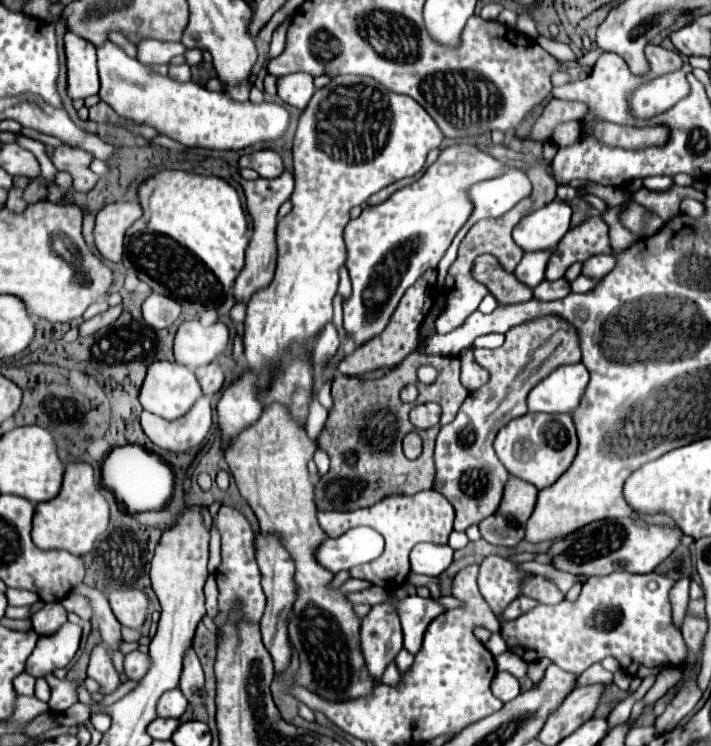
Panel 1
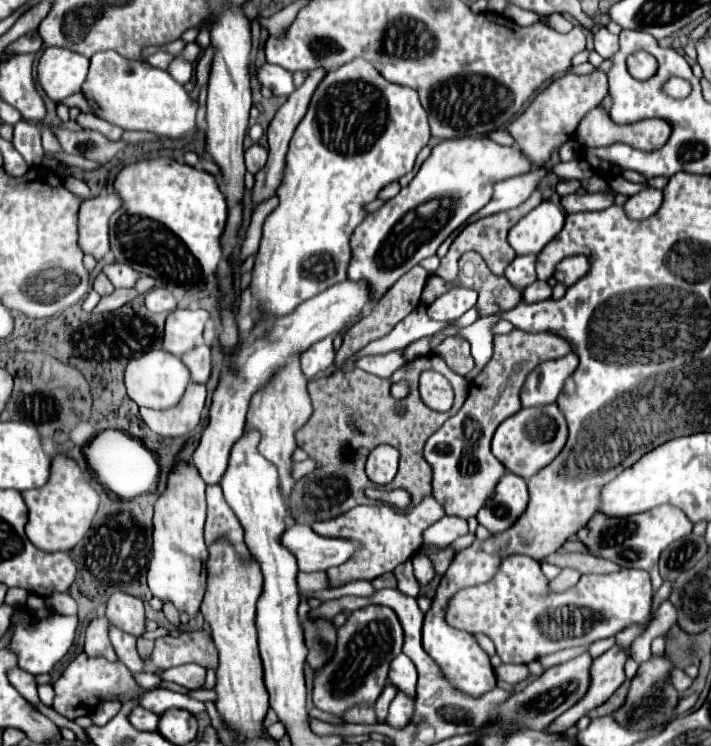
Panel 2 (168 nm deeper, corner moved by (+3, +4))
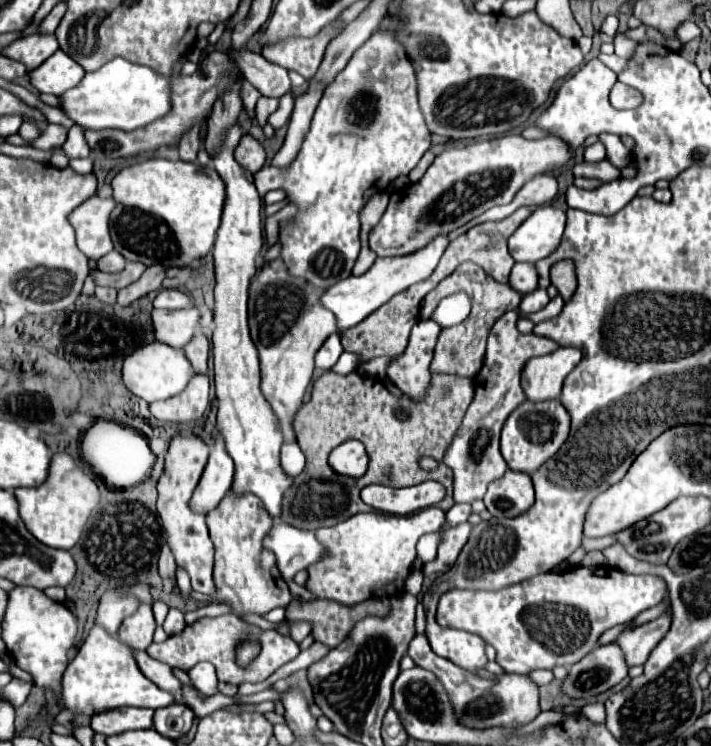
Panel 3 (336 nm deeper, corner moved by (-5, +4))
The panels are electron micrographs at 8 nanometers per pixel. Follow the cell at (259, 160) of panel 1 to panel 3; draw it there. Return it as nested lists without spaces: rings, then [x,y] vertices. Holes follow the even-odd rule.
[[[244,134],[244,136],[240,138],[236,150],[234,150],[234,158],[236,158],[236,162],[238,162],[244,170],[256,174],[256,172],[264,166],[266,152],[264,152],[264,148],[262,148],[262,144],[260,144],[258,140],[254,140],[250,134]]]

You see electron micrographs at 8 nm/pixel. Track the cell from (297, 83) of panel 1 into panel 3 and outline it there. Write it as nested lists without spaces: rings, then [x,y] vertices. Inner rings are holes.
[[[228,48],[228,54],[234,58],[234,62],[238,62],[238,66],[242,68],[244,78],[262,94],[262,96],[270,96],[270,98],[280,98],[282,94],[288,92],[290,88],[290,78],[288,78],[288,70],[270,64],[268,60],[262,58],[262,54],[250,52],[248,48]]]

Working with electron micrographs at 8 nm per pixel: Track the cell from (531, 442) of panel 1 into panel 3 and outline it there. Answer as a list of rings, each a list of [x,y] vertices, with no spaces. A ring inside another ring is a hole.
[[[546,400],[546,402],[522,402],[504,422],[502,428],[502,456],[510,470],[532,474],[542,466],[548,458],[552,458],[558,448],[568,438],[570,430],[570,416],[560,400]]]

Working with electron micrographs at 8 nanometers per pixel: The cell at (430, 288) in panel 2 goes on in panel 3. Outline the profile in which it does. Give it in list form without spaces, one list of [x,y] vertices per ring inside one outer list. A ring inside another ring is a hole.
[[[464,262],[450,276],[446,276],[430,294],[426,294],[426,298],[422,300],[422,306],[420,306],[420,318],[428,320],[434,314],[434,310],[436,310],[436,306],[438,306],[438,302],[442,298],[452,296],[452,294],[462,292],[462,290],[468,294],[468,298],[472,302],[472,312],[462,324],[456,324],[456,326],[440,330],[434,360],[430,362],[430,372],[474,378],[482,368],[484,352],[486,352],[486,338],[488,338],[494,322],[502,314],[506,314],[508,310],[518,310],[518,304],[520,304],[522,296],[516,290],[512,290],[508,284],[500,284],[494,278],[486,276],[484,270],[478,264]]]

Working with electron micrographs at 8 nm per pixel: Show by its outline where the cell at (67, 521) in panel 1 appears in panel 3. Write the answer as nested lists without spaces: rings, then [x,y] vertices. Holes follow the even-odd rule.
[[[54,454],[46,482],[36,488],[16,488],[14,496],[20,506],[20,518],[28,526],[30,534],[50,548],[70,550],[80,534],[86,518],[98,508],[100,492],[96,482],[84,468],[80,468],[70,454]]]

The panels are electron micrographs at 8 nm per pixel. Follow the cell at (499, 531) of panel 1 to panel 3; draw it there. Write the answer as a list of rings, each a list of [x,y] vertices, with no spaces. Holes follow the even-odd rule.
[[[506,470],[506,474],[494,482],[490,482],[484,504],[488,512],[496,518],[514,518],[528,510],[534,502],[532,480],[526,472]]]

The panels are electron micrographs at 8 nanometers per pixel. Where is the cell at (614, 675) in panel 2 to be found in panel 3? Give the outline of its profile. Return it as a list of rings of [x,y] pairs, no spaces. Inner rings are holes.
[[[662,614],[660,618],[656,618],[652,622],[646,622],[642,626],[622,632],[622,636],[618,638],[618,644],[622,646],[622,650],[626,654],[628,666],[642,666],[646,662],[648,654],[664,638],[668,628],[670,628],[670,614]]]

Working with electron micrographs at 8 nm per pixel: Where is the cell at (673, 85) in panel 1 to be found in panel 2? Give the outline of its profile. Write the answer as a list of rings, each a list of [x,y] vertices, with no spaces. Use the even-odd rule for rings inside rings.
[[[671,77],[670,80],[664,82],[664,92],[670,98],[685,98],[689,95],[691,86],[688,81],[680,77]],[[674,88],[674,90],[672,90]]]

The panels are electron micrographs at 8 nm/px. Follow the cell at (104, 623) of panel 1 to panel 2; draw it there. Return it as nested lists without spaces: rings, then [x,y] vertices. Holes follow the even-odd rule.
[[[110,624],[110,642],[114,646],[114,652],[118,660],[130,670],[130,672],[142,672],[142,658],[136,652],[136,636],[126,634],[118,630],[114,624]]]

